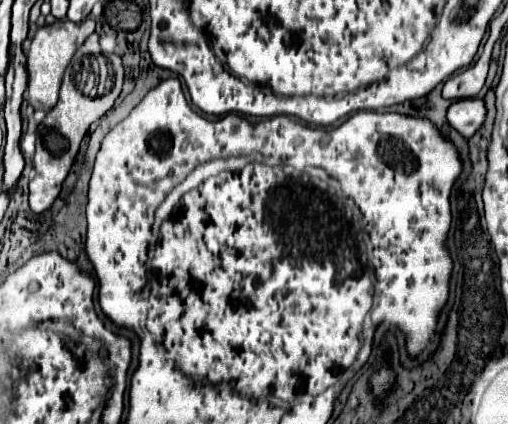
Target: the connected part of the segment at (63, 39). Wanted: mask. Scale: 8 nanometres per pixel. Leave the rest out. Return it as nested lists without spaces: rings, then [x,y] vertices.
[[[84,19],[80,23],[72,23],[72,21],[56,21],[52,25],[44,25],[36,31],[30,51],[28,51],[28,59],[26,59],[26,71],[28,71],[28,87],[26,93],[30,97],[30,105],[34,109],[42,109],[42,111],[50,111],[56,101],[58,101],[58,89],[62,83],[62,75],[70,63],[70,59],[74,57],[76,49],[84,43],[84,39],[88,39],[94,33],[96,23],[92,19]]]

